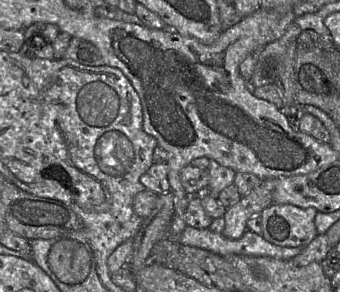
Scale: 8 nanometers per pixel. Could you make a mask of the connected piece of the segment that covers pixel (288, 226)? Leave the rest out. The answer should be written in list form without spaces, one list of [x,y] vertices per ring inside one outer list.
[[[271,204],[263,209],[261,236],[281,247],[305,247],[317,235],[314,223],[315,208],[301,208],[291,204]]]

